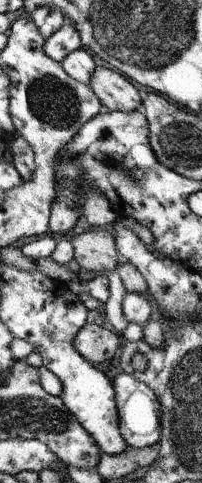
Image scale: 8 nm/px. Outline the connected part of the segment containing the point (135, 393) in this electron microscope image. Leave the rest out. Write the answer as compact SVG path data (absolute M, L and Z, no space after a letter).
M124 372L113 377L117 429L128 448L145 448L158 443L160 437L160 406L157 397L143 383Z

